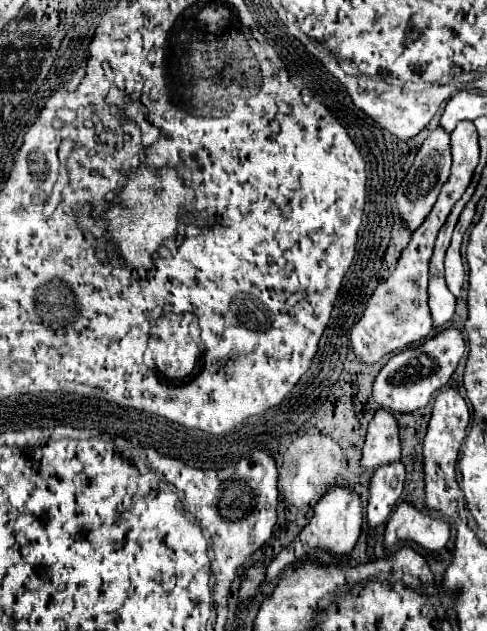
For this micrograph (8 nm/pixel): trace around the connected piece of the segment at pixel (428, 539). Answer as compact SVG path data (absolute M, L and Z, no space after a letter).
M398 504L384 532L384 546L392 548L402 540L412 540L422 548L440 550L450 538L450 526L430 514L414 510L410 504Z

